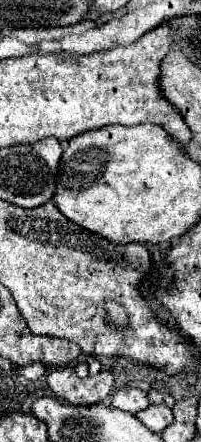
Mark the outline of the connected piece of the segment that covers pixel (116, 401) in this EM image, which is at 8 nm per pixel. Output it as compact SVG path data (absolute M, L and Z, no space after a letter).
M119 387L115 391L115 395L111 397L111 407L135 415L135 413L149 407L147 393L141 389L133 389L133 387Z

